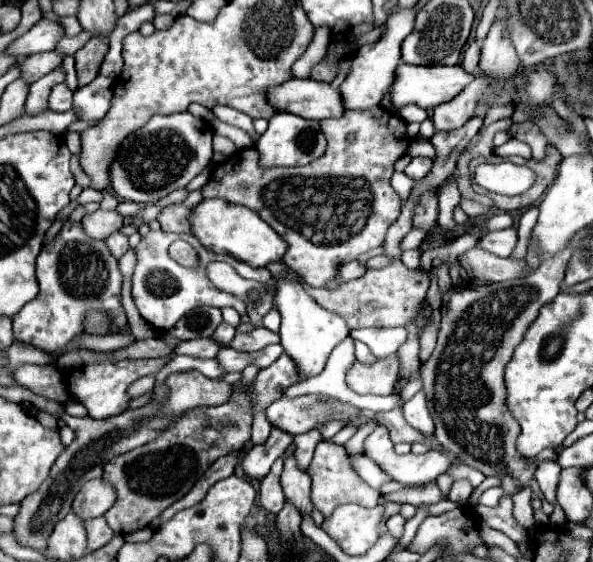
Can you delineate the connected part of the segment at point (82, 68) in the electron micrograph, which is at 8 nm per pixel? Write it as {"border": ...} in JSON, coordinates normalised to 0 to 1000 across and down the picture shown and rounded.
{"border":[[[148,71],[148,78],[125,96],[132,153],[152,149],[165,135],[165,121],[175,96],[179,96],[179,85],[175,93],[169,93],[169,71]]]}

